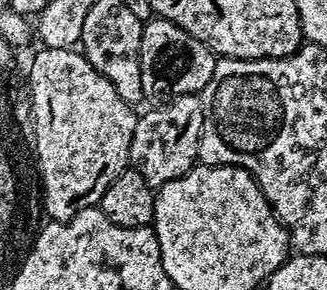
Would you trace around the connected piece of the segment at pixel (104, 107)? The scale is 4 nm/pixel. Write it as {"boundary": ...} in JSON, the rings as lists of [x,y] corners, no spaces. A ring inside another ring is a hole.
{"boundary":[[[41,47],[38,48],[38,50],[39,51],[34,55],[29,67],[29,75],[31,77],[29,96],[32,110],[38,115],[39,153],[42,155],[43,171],[46,172],[47,205],[50,207],[51,214],[56,215],[58,220],[62,221],[64,219],[71,219],[77,213],[81,213],[81,209],[98,205],[101,201],[101,197],[105,193],[105,189],[109,189],[109,185],[113,185],[113,181],[121,172],[128,170],[137,111],[132,104],[126,103],[121,99],[120,94],[117,93],[117,89],[113,89],[111,82],[101,73],[97,73],[96,69],[93,68],[93,65],[89,64],[88,59],[85,58],[82,52],[72,48],[53,49],[52,47]]]}

